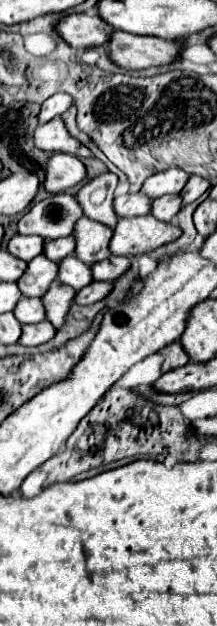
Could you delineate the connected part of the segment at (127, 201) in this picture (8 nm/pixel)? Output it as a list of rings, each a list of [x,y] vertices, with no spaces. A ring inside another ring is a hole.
[[[126,193],[114,199],[114,211],[122,217],[136,217],[136,215],[148,215],[150,213],[150,199],[144,193]]]

